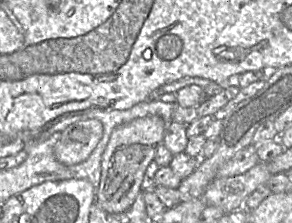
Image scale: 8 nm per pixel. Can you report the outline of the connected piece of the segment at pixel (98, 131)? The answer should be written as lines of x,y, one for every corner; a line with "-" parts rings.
78,120
66,127
54,146
56,159
65,165
85,161
103,136
104,128
100,120

